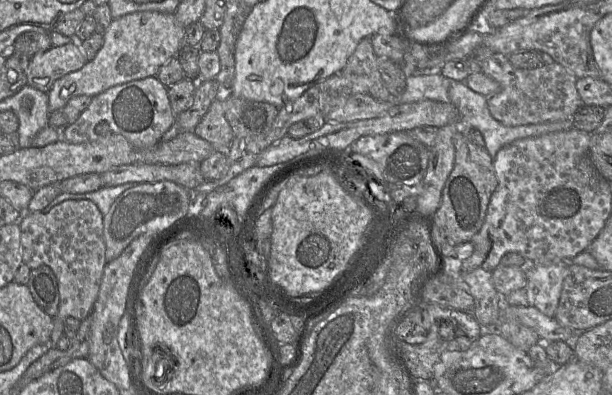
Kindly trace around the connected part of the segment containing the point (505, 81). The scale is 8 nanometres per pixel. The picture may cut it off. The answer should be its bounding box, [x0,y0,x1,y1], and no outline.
[479,53,582,127]

